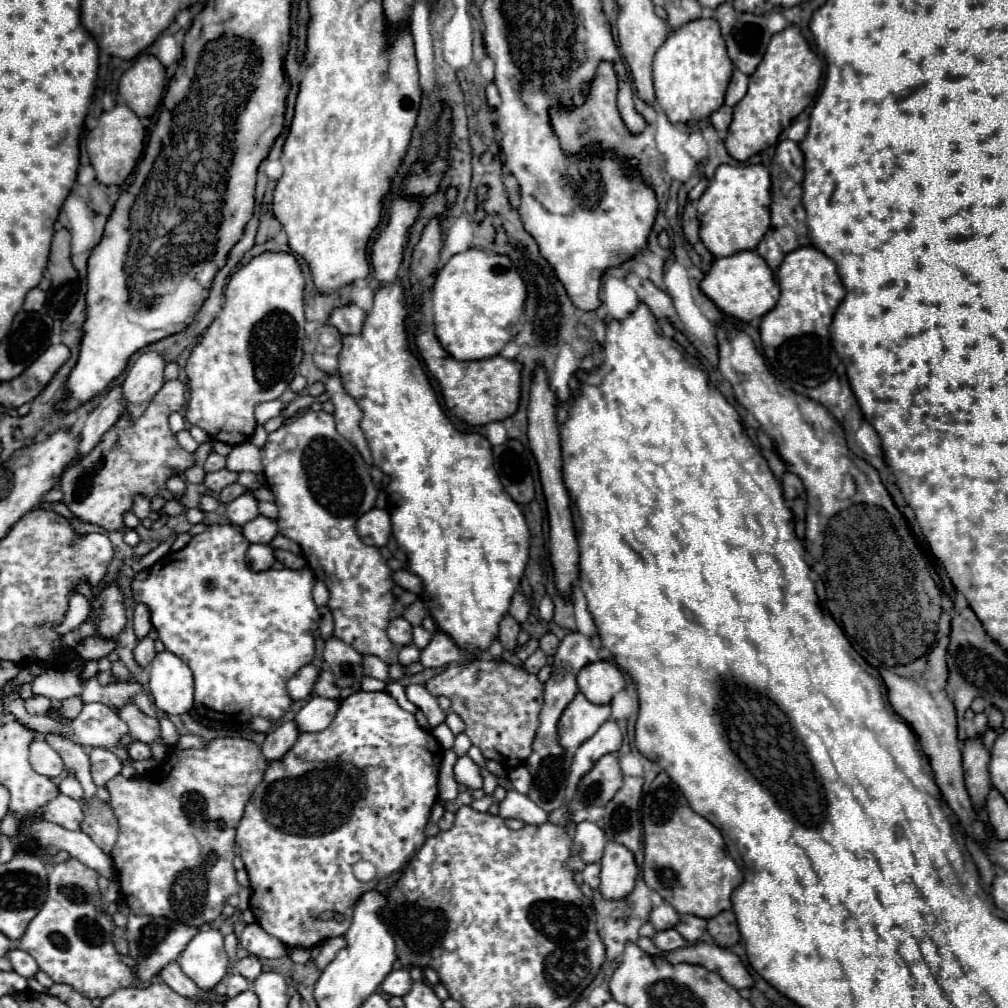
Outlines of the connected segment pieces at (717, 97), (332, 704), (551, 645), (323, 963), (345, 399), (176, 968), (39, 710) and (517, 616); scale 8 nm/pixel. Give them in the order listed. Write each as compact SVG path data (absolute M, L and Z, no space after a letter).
M700 18L674 30L654 56L654 88L658 108L672 124L708 122L720 106L732 76L732 62L726 54L726 44L716 20Z
M312 696L306 706L296 714L298 730L302 732L320 732L324 730L338 712L338 700L324 700L324 696Z
M548 632L548 634L544 634L540 640L540 650L544 652L544 654L548 654L548 656L552 656L554 652L556 652L556 648L558 648L558 638L552 634L552 632Z
M338 936L338 938L328 938L328 940L322 944L320 956L316 958L316 966L318 966L320 970L324 970L324 968L334 960L334 956L338 954L338 950L344 948L344 944L346 944L346 940L344 940L342 936Z
M328 374L324 380L324 388L326 388L326 394L330 396L330 402L334 404L334 420L336 420L338 432L352 446L356 446L356 450L362 454L362 458L368 462L368 466L372 466L368 442L366 442L366 438L358 426L360 418L362 418L362 410L356 406L352 396L348 396L348 392L344 392L342 380L338 376Z
M174 960L172 964L166 964L162 970L160 970L160 974L158 974L160 978L162 978L162 982L166 982L174 992L178 992L178 994L182 994L182 996L186 996L186 998L192 998L192 1000L204 1000L204 1002L212 1002L210 1000L210 992L202 992L184 972L182 972L182 968L180 968L180 964Z
M32 696L32 698L24 700L24 706L26 706L28 714L46 714L48 708L52 706L52 700L46 696Z
M518 590L512 598L512 604L510 604L510 616L518 622L524 622L528 618L528 612L530 612L530 604L528 604L528 598L522 590Z

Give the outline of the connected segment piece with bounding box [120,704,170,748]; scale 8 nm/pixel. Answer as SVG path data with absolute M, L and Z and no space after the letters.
M134 704L124 706L120 710L120 718L128 724L132 740L138 740L144 744L160 744L164 748L170 748L160 736L160 722L156 718L142 714Z

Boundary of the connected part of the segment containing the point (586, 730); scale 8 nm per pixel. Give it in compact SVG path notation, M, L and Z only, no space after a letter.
M576 694L576 698L566 706L560 722L558 722L558 734L560 744L568 750L578 748L584 740L596 734L596 728L604 724L610 718L610 706L608 704L592 704L586 700L584 694Z

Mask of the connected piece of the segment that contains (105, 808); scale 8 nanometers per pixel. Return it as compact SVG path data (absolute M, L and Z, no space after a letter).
M94 798L90 802L82 802L82 812L84 820L80 824L80 832L88 834L104 854L110 854L118 840L118 820L112 806Z

